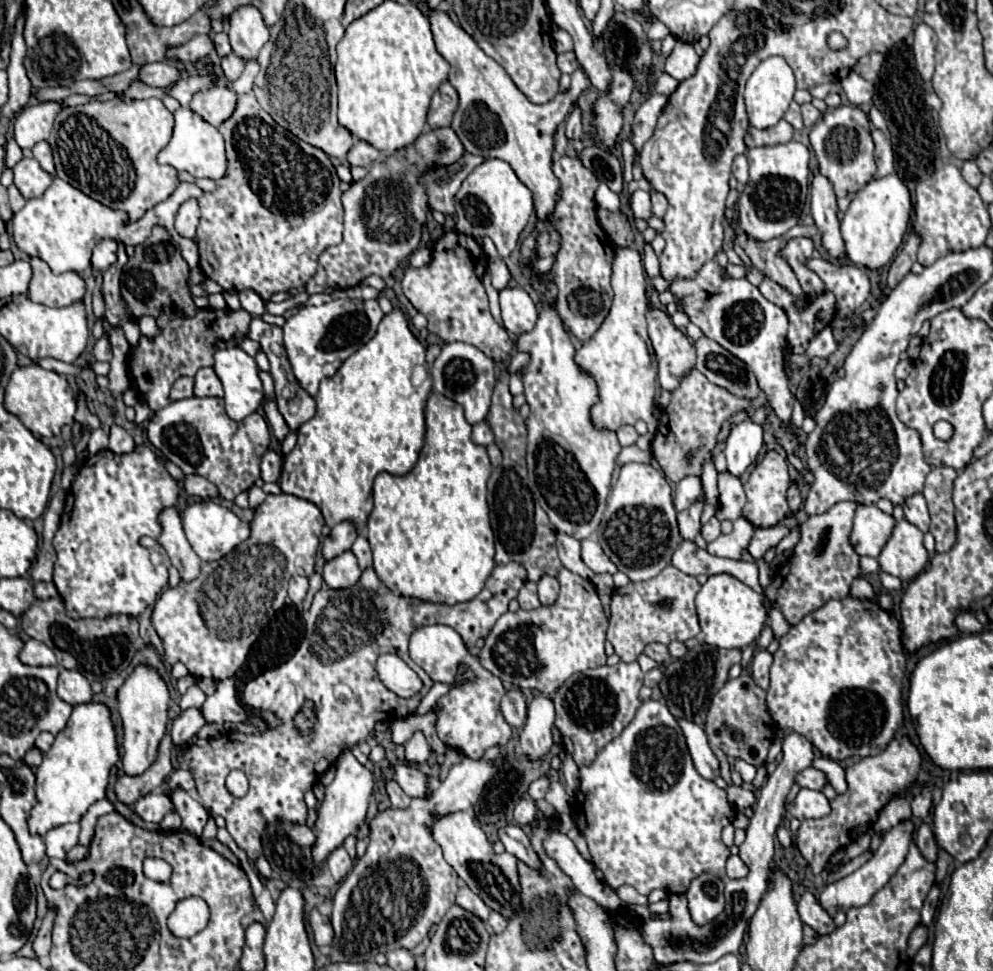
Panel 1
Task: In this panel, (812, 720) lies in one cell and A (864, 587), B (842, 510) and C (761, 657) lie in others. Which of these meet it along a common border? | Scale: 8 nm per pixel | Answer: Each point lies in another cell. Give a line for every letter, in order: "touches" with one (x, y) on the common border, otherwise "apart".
A: touches (861, 599)
B: touches (819, 607)
C: touches (768, 672)

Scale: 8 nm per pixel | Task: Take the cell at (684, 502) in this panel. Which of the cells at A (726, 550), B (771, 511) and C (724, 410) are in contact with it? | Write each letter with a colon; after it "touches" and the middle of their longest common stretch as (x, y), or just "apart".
A: apart
B: apart
C: touches (686, 476)

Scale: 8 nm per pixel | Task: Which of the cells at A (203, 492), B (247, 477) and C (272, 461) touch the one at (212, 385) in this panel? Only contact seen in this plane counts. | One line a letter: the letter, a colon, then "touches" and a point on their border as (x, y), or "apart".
A: apart
B: touches (208, 396)
C: apart

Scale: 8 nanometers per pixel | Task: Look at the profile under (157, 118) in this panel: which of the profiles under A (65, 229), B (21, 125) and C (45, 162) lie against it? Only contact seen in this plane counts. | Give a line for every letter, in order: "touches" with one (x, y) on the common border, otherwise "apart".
A: touches (113, 207)
B: touches (53, 123)
C: touches (52, 156)

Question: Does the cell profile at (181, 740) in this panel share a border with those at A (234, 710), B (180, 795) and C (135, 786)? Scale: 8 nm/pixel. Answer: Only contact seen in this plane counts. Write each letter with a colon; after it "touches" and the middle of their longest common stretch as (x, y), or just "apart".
A: touches (203, 715)
B: apart
C: touches (170, 737)

